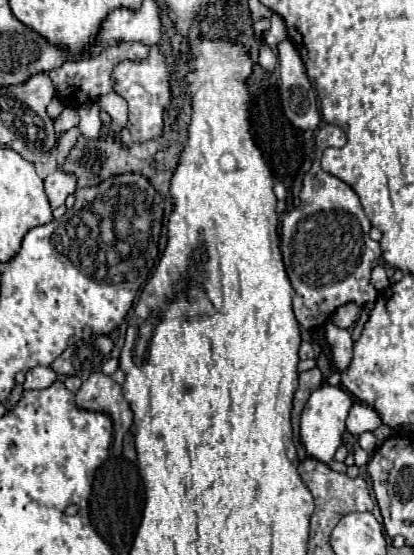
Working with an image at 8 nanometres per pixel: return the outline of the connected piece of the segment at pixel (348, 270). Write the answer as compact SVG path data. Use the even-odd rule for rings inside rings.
M315 159L313 167L305 175L299 199L301 205L295 207L291 213L283 215L280 250L289 281L295 289L295 299L293 299L295 317L301 323L301 327L311 329L311 327L325 325L327 319L333 315L333 311L345 303L357 303L361 307L365 303L375 301L377 291L369 283L369 275L373 269L373 261L381 255L381 249L379 243L369 237L371 223L363 213L357 193L341 179L325 173L319 167L319 159Z

